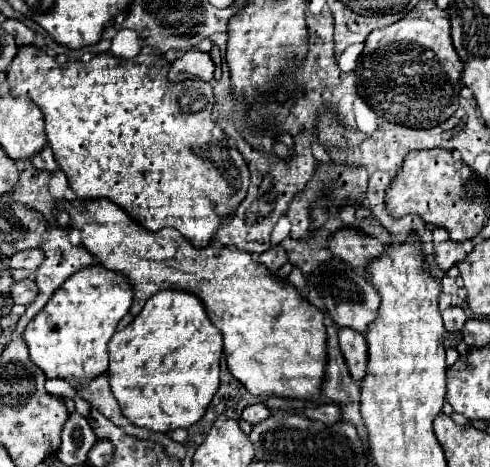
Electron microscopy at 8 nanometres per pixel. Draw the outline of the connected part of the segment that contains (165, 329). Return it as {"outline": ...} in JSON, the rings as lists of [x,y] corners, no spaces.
{"outline":[[[163,290],[151,296],[131,326],[119,330],[109,340],[109,382],[125,418],[135,426],[155,432],[173,432],[199,422],[219,388],[221,332],[215,328],[203,308],[203,302],[187,292]]]}

